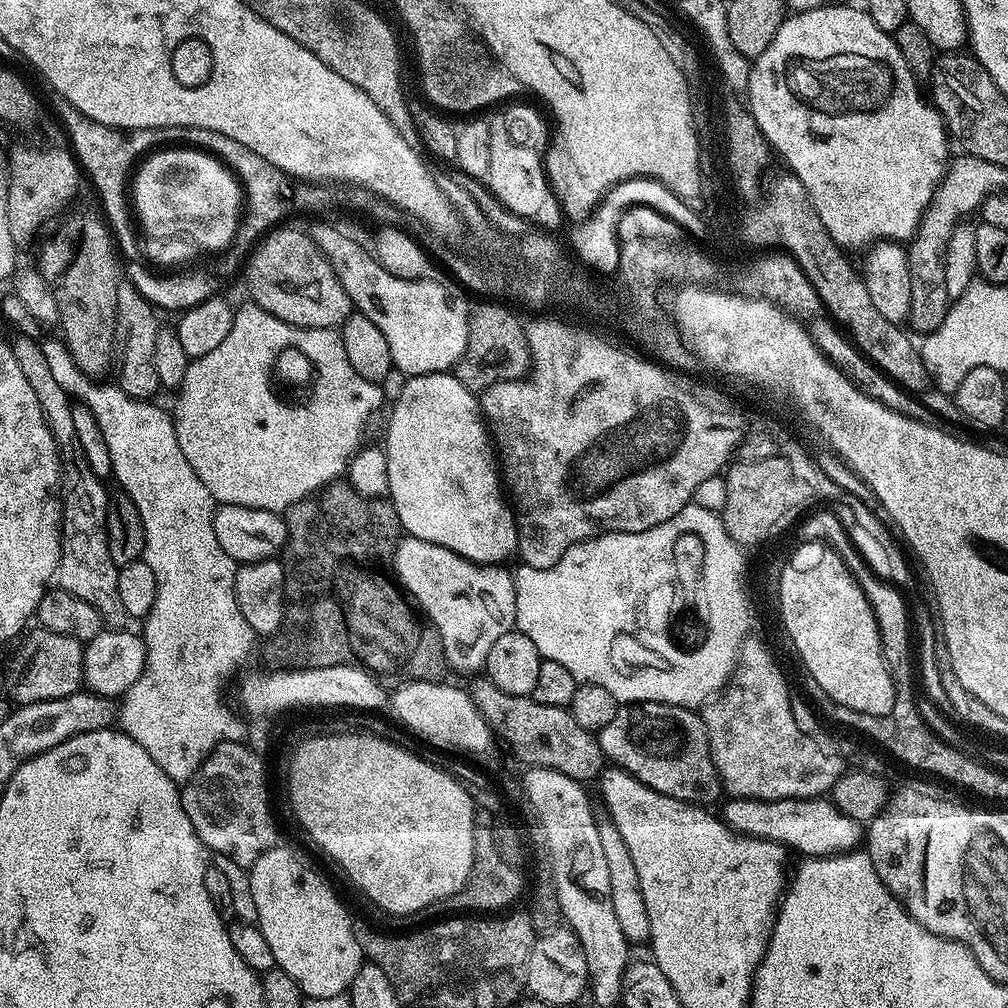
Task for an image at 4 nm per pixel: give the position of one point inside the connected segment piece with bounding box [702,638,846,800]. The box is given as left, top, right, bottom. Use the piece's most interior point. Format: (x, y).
(759, 750)

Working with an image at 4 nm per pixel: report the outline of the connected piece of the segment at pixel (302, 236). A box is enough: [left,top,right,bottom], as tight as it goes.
[247,227,354,329]

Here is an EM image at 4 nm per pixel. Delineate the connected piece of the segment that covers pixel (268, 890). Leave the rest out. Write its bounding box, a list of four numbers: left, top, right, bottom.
[248,846,365,1000]

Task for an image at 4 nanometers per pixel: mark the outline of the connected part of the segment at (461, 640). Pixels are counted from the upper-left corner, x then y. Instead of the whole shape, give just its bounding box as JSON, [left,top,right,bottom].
[391,535,516,670]

